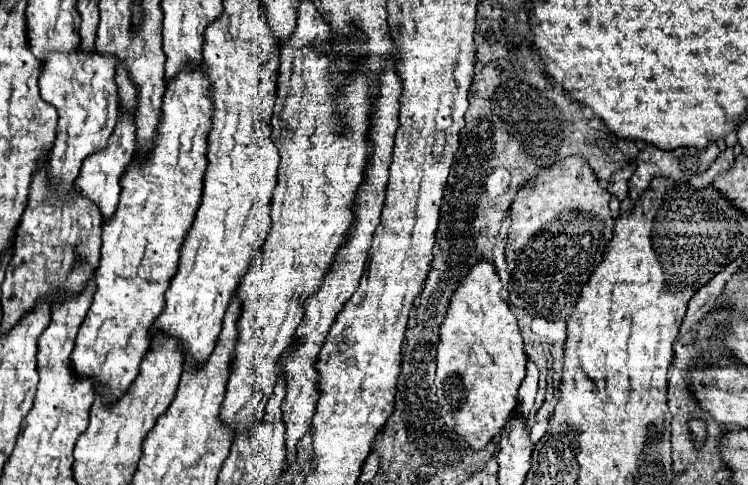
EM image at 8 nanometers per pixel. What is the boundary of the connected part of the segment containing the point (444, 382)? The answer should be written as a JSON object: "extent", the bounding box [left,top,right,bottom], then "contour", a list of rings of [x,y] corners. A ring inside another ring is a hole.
{"extent":[435,261,527,451],"contour":[[[477,261],[463,277],[451,295],[439,333],[435,387],[445,391],[445,397],[439,397],[441,415],[471,449],[479,451],[503,429],[509,413],[517,409],[517,391],[527,361],[517,319],[501,297],[501,281],[491,261]]]}

